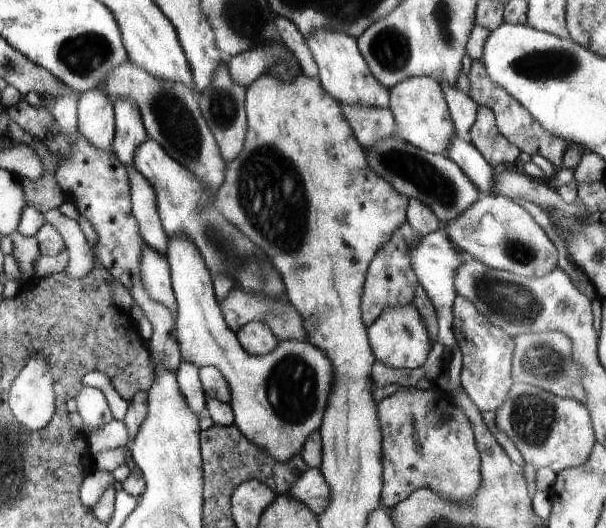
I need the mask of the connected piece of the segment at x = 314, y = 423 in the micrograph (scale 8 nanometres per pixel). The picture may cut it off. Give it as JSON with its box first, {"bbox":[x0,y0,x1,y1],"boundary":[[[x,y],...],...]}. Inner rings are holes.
{"bbox":[166,238,335,463],"boundary":[[[169,238],[168,240],[168,252],[166,259],[170,267],[170,280],[172,283],[172,290],[174,291],[174,296],[176,299],[176,317],[175,322],[175,335],[177,336],[177,343],[179,344],[180,353],[183,357],[183,360],[189,360],[193,362],[198,368],[203,366],[213,366],[216,367],[222,374],[223,377],[228,381],[230,392],[231,392],[231,401],[229,407],[233,410],[234,413],[234,424],[241,430],[241,433],[244,434],[249,441],[252,441],[255,445],[260,446],[267,452],[277,463],[285,463],[289,459],[293,459],[297,453],[301,452],[303,444],[307,441],[309,435],[315,431],[319,431],[321,425],[323,425],[324,412],[328,407],[328,401],[330,395],[333,392],[333,383],[335,383],[335,369],[331,359],[329,359],[328,354],[324,350],[319,349],[317,346],[314,346],[307,340],[280,340],[278,346],[266,356],[253,356],[247,350],[244,349],[244,346],[240,344],[239,338],[236,336],[236,333],[233,333],[233,330],[229,327],[227,322],[224,320],[223,311],[220,309],[219,301],[217,301],[215,284],[212,281],[208,267],[205,265],[201,253],[195,247],[194,243],[191,242],[188,238]]]}

